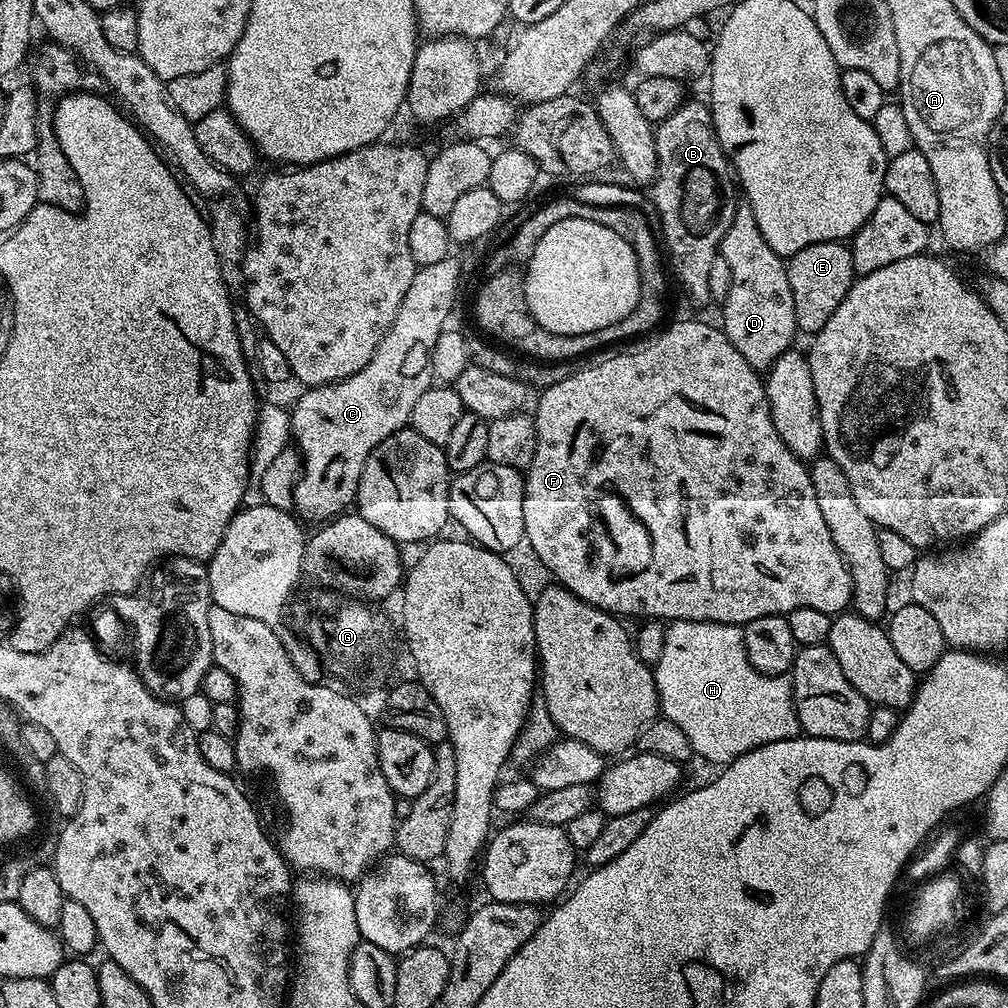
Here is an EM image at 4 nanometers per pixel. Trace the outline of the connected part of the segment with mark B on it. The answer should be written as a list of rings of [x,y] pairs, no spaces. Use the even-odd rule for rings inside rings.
[[[685,99],[684,103],[678,106],[678,110],[670,114],[670,118],[661,120],[655,125],[654,131],[658,170],[656,179],[650,185],[650,191],[652,191],[650,200],[661,216],[662,244],[666,249],[667,259],[668,256],[672,259],[672,268],[676,271],[685,294],[700,304],[709,303],[710,262],[714,262],[714,258],[720,251],[720,243],[722,238],[726,238],[726,230],[734,220],[738,203],[738,188],[734,183],[734,172],[718,142],[712,125],[712,110],[705,101],[703,104],[700,100]]]

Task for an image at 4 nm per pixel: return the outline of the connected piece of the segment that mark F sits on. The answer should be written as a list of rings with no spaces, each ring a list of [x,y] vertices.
[[[680,320],[677,324],[669,326],[665,332],[657,331],[651,337],[645,348],[640,348],[637,352],[620,352],[609,355],[602,366],[588,366],[586,370],[578,370],[571,378],[566,378],[562,382],[557,382],[555,386],[543,389],[539,393],[540,401],[536,404],[534,419],[536,421],[536,449],[534,450],[534,462],[523,473],[524,478],[524,497],[522,498],[522,518],[524,519],[524,539],[527,547],[532,547],[532,552],[552,571],[551,579],[555,583],[568,588],[580,600],[593,604],[595,608],[600,608],[604,612],[610,612],[617,618],[624,616],[640,616],[639,618],[651,618],[661,622],[671,622],[674,620],[693,620],[694,622],[714,622],[715,624],[735,624],[743,626],[749,624],[754,618],[763,616],[782,616],[802,606],[810,606],[810,610],[822,610],[826,615],[835,617],[845,611],[852,602],[852,579],[848,564],[842,558],[834,538],[830,538],[830,530],[826,530],[826,521],[822,518],[822,510],[818,507],[818,497],[814,495],[814,482],[810,482],[808,473],[809,465],[803,460],[799,460],[782,442],[778,430],[774,430],[774,422],[770,414],[768,405],[768,393],[765,381],[761,373],[734,350],[730,338],[719,327],[712,324],[703,324],[700,320]]]

